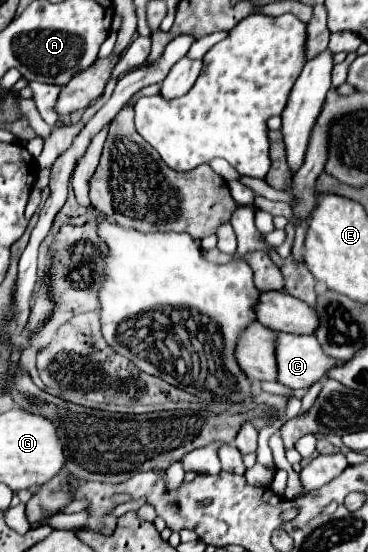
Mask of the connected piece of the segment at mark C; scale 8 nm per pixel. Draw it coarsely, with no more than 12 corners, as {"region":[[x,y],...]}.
{"region":[[279,333],[277,383],[307,389],[337,363],[313,335]]}

